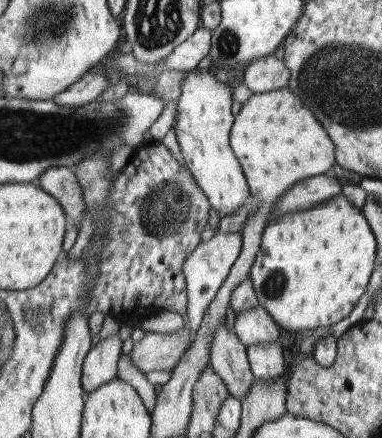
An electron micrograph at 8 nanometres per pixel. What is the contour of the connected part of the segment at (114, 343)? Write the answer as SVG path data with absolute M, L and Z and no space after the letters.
M117 334L100 340L83 363L83 389L87 395L101 385L114 380L118 375L118 358L122 351L122 342Z

